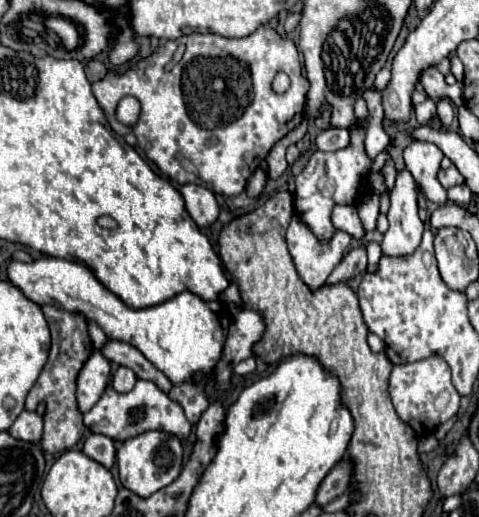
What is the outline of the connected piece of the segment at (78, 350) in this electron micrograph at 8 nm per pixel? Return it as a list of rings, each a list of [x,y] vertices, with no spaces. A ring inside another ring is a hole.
[[[41,306],[47,324],[51,328],[51,350],[49,350],[49,360],[43,368],[43,372],[39,374],[39,378],[33,386],[33,390],[29,392],[25,400],[25,409],[35,411],[41,400],[45,400],[47,410],[45,410],[45,440],[41,438],[41,448],[49,454],[61,454],[69,448],[73,448],[81,436],[83,436],[83,420],[81,420],[81,410],[77,406],[77,398],[75,398],[75,390],[77,390],[77,376],[79,370],[83,368],[83,364],[87,362],[87,358],[93,352],[93,342],[87,334],[87,320],[83,314],[75,314],[75,312],[67,312],[55,306]]]

